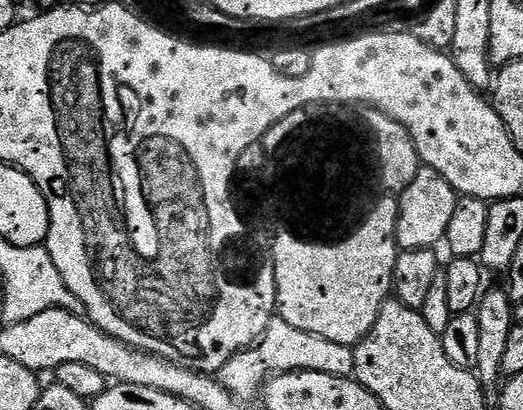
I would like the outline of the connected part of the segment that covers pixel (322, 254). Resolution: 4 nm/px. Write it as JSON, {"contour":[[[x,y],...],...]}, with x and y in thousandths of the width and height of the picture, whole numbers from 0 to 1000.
{"contour":[[[763,495],[721,500],[717,534],[707,534],[702,554],[677,573],[671,593],[656,602],[595,602],[566,593],[568,578],[551,568],[533,578],[522,605],[522,637],[528,646],[526,693],[530,695],[532,776],[553,783],[560,802],[583,802],[583,812],[606,812],[606,822],[623,822],[627,832],[644,832],[644,841],[677,846],[713,802],[751,710],[751,666],[765,617],[765,598],[755,585],[763,546]]]}

